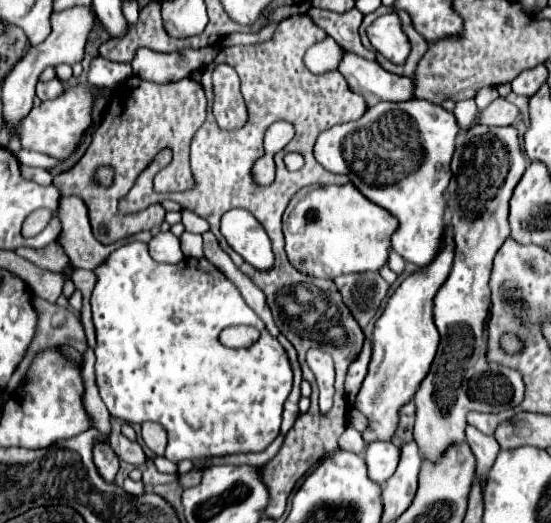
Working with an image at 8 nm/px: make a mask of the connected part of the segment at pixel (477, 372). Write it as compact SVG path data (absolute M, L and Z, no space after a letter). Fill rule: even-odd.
M475 126L469 132L465 132L455 148L453 160L451 160L451 186L445 190L445 202L447 202L447 216L449 216L449 226L453 228L453 240L455 240L455 264L451 268L449 278L445 284L439 288L433 300L433 316L435 316L435 326L441 334L441 344L437 350L437 356L431 364L429 374L423 378L415 392L415 442L419 444L419 450L423 458L427 460L437 460L439 454L455 442L463 442L463 430L467 426L465 416L469 410L509 410L519 406L525 394L523 378L517 370L505 368L501 364L489 362L487 360L487 318L489 318L489 290L487 290L487 278L491 274L491 258L497 254L499 246L505 242L509 236L509 198L513 194L515 184L523 176L523 170L527 168L525 158L521 154L521 144L517 130L513 126ZM483 138L489 140L499 140L503 148L483 148Z

